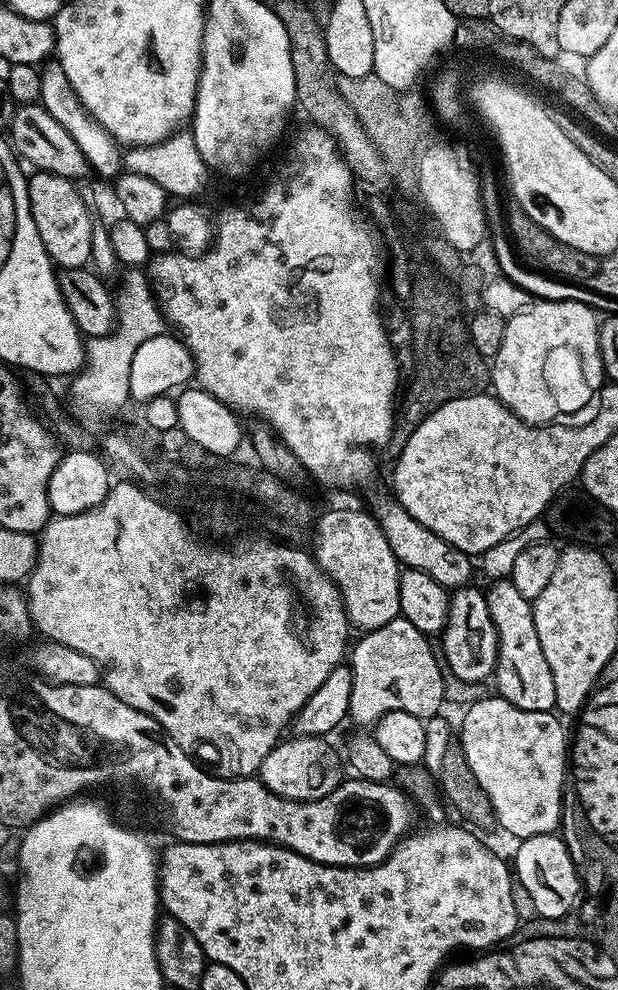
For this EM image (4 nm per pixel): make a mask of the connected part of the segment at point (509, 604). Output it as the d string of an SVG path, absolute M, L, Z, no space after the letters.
M500 579L488 586L488 609L496 631L495 691L506 702L522 710L553 711L556 708L554 674L550 674L546 654L542 654L542 642L538 642L538 630L534 630L532 601L522 596L511 579Z

